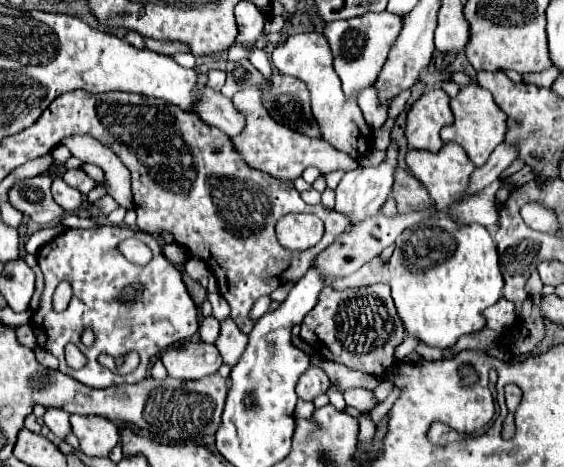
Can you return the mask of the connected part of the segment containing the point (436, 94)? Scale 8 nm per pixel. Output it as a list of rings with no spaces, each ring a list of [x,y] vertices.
[[[430,86],[408,110],[406,116],[406,140],[410,148],[416,150],[432,150],[438,152],[442,148],[442,140],[440,140],[440,128],[452,122],[452,110],[448,106],[450,98],[446,96],[446,92],[440,86]]]

